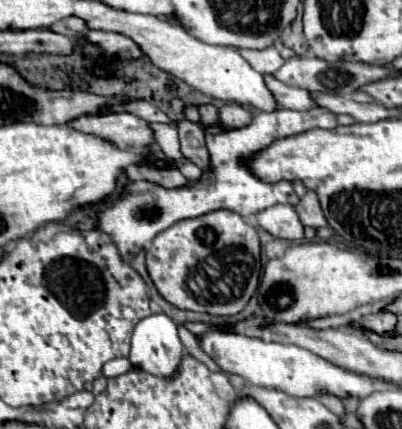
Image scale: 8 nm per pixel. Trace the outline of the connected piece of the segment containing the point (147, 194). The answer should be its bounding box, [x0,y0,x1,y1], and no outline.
[97,107,337,263]

